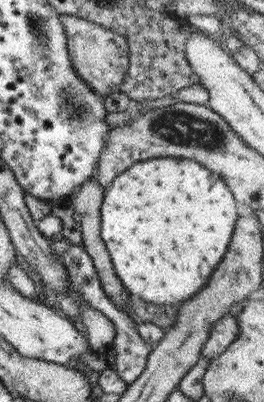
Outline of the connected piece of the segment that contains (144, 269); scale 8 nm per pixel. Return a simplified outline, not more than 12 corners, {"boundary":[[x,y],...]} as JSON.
{"boundary":[[190,159],[133,163],[100,236],[124,289],[179,307],[237,216]]}

